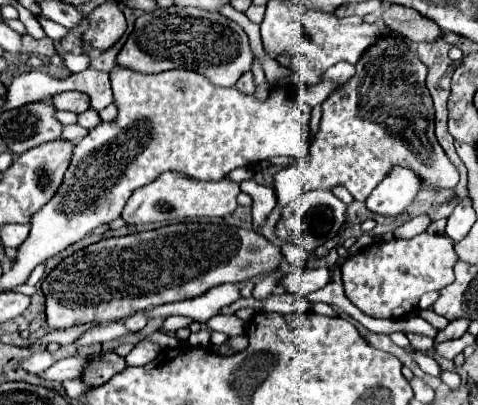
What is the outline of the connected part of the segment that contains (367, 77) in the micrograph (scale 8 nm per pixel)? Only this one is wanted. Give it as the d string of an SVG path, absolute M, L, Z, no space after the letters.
M385 38L383 42L371 46L357 62L357 72L351 82L347 82L347 86L339 88L323 102L323 116L317 134L311 138L309 154L301 160L295 160L287 168L281 168L273 176L277 206L267 216L263 226L275 228L283 206L303 192L315 188L331 190L335 186L345 186L355 200L365 202L371 190L389 174L391 166L407 166L409 170L415 170L415 174L423 178L423 188L455 188L459 182L459 172L435 138L435 110L431 94L425 86L425 76L427 68L421 64L415 48L407 46L401 38Z

